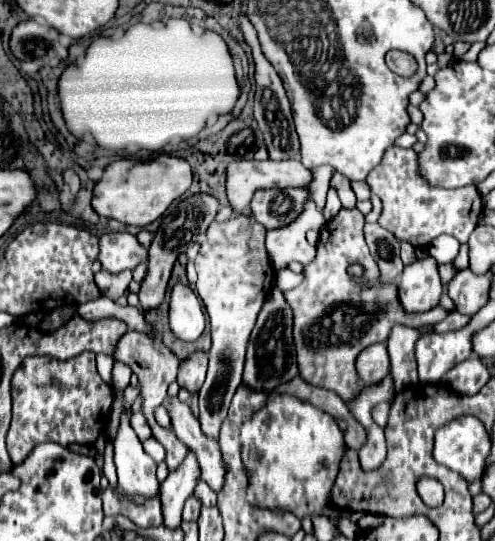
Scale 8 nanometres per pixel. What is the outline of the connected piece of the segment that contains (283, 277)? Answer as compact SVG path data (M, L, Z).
M284 269L284 271L276 273L276 283L274 283L274 285L280 287L280 289L284 289L284 291L288 291L288 289L300 285L300 281L304 281L302 275L304 275L304 273L292 273L290 269Z

